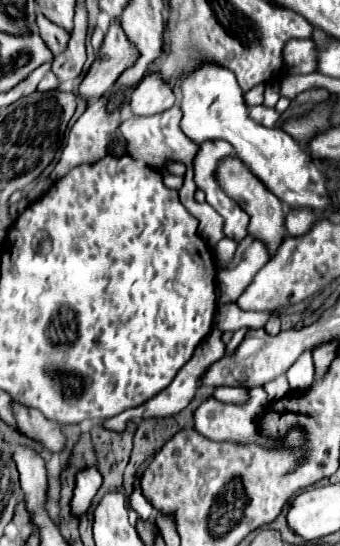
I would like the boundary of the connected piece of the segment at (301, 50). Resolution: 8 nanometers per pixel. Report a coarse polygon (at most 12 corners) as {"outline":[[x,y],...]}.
{"outline":[[311,39],[285,47],[287,73],[315,73],[317,49]]}

